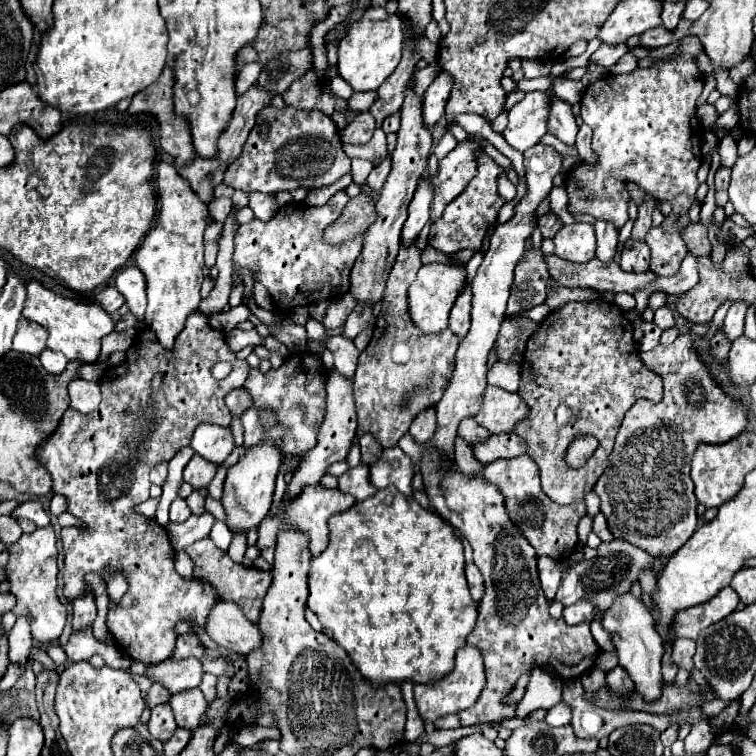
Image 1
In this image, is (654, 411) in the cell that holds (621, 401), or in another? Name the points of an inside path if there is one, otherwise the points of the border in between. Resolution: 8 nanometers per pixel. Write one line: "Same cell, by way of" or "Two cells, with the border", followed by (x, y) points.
Two cells, with the border (615, 441), (621, 427), (621, 422), (627, 410), (635, 404), (636, 399), (648, 398), (655, 402), (662, 399), (663, 383), (661, 377), (647, 368)

